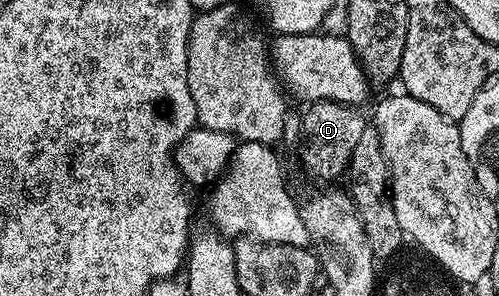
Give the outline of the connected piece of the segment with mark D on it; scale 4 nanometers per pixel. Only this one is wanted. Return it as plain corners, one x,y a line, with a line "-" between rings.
321,99
310,104
305,110
305,115
302,114
301,117
302,138
299,145
304,169
311,176
321,179
335,179
339,176
342,178
349,168
352,153
367,125
366,116
364,119
360,110
332,99

